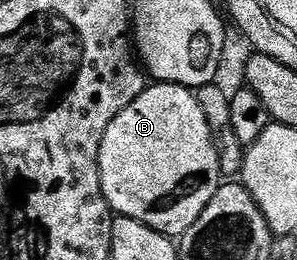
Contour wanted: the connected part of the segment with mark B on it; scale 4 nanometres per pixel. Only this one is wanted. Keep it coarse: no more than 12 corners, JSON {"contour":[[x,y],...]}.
{"contour":[[148,85],[105,128],[116,215],[172,240],[221,185],[194,93]]}

